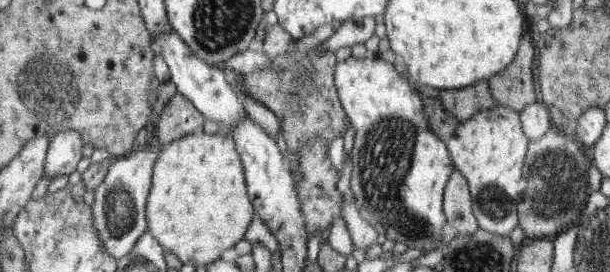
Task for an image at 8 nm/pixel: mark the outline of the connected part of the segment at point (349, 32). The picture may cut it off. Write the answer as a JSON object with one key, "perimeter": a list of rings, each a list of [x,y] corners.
{"perimeter":[[[367,16],[362,20],[347,21],[334,31],[334,34],[322,44],[324,50],[337,52],[339,48],[345,46],[355,46],[355,44],[365,44],[373,34],[375,34],[375,18]]]}

